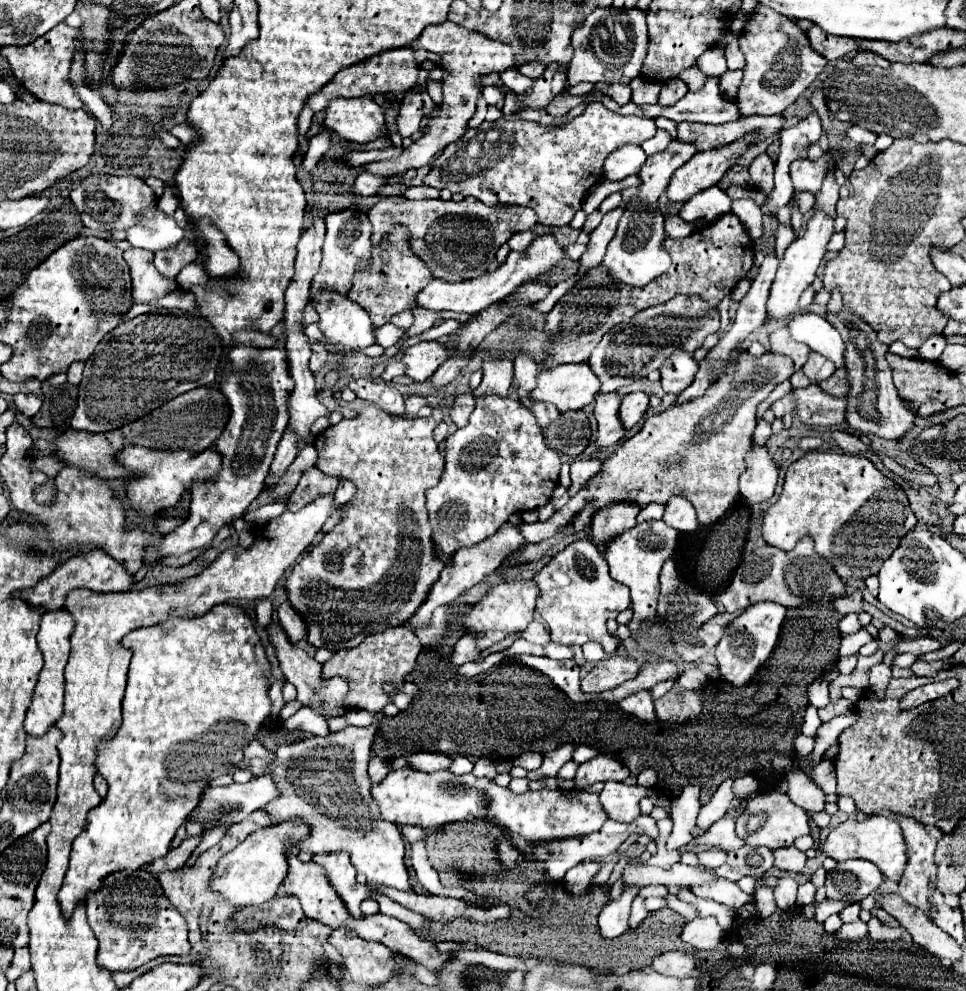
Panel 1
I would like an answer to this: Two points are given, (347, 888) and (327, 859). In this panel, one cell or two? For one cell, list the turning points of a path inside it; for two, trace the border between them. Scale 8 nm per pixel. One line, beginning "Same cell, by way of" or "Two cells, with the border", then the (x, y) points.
Same cell, by way of (342, 873)

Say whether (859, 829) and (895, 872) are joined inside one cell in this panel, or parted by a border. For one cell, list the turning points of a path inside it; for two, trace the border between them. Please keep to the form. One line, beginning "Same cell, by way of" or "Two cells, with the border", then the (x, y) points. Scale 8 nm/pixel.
Same cell, by way of (884, 847)

